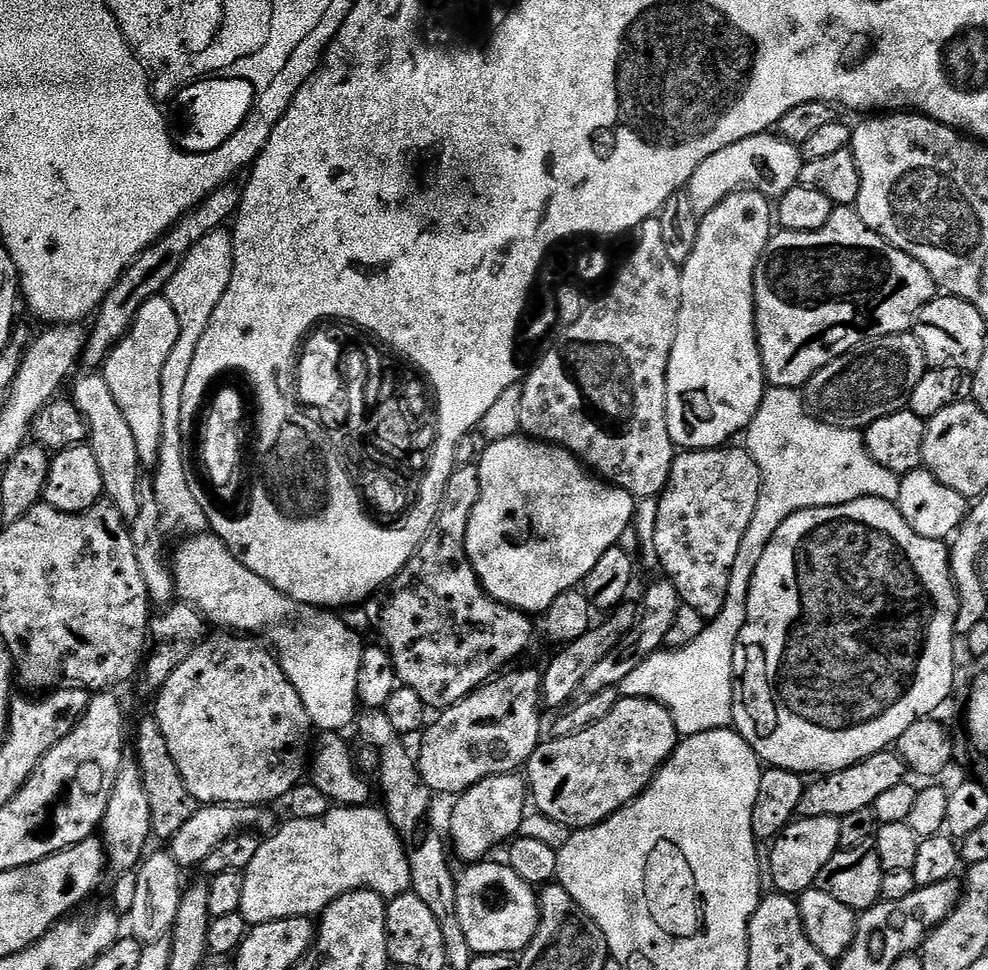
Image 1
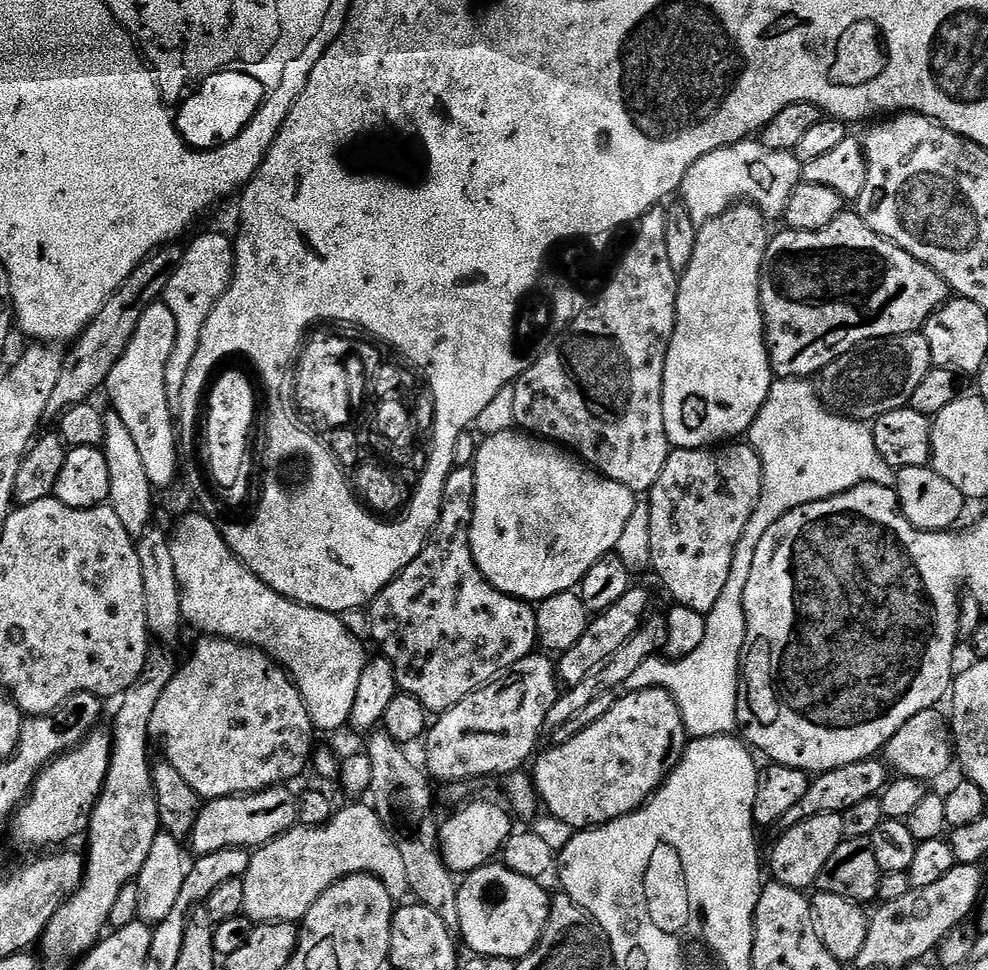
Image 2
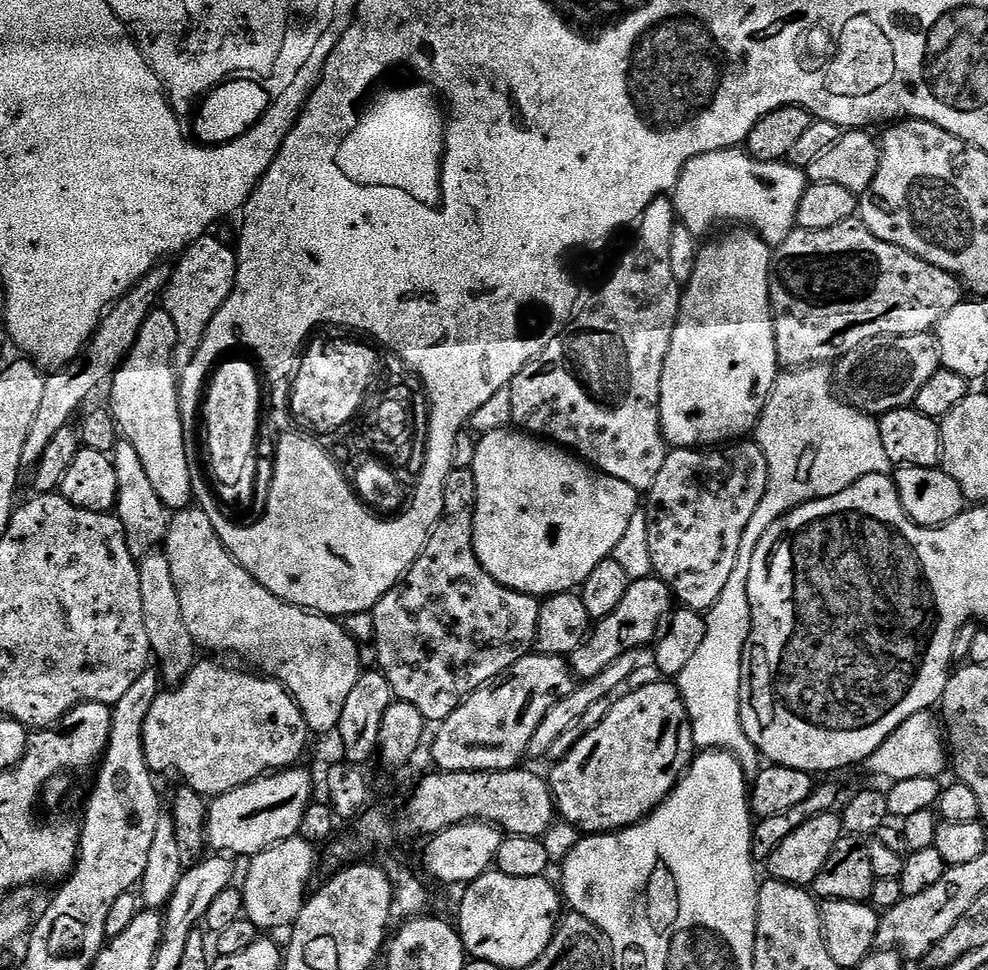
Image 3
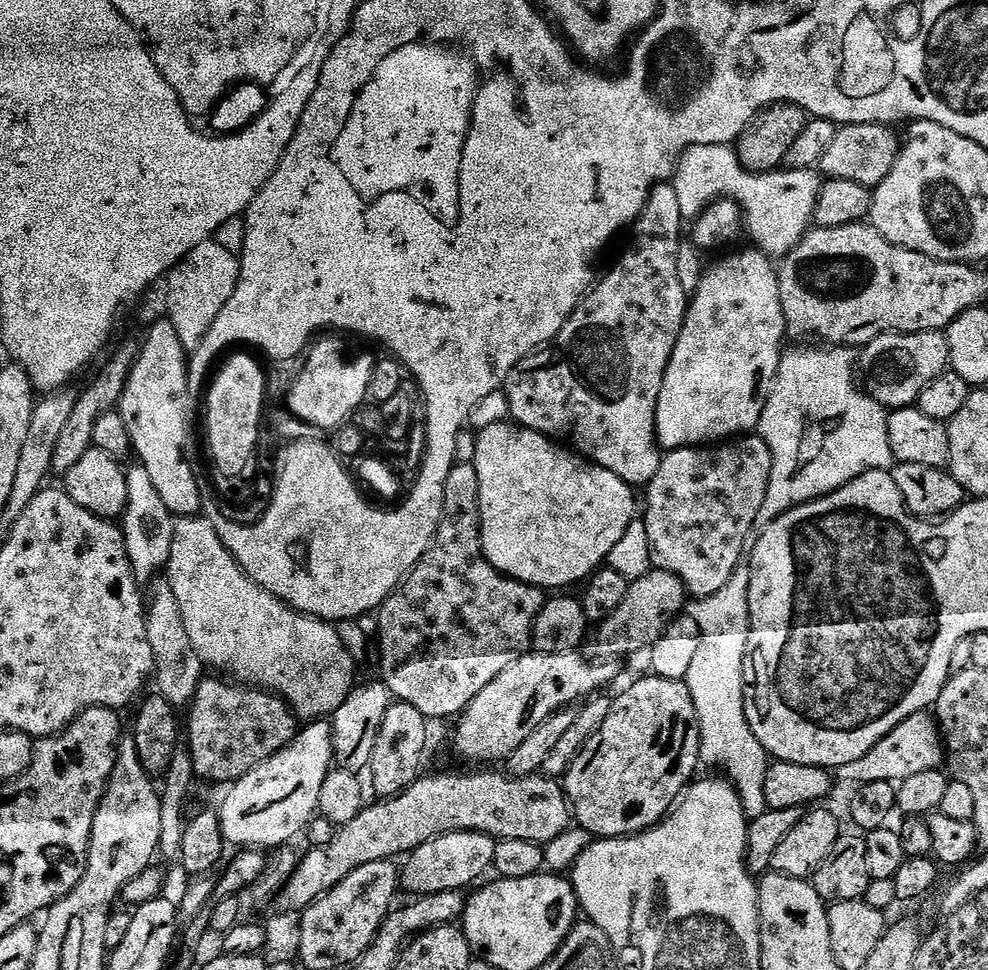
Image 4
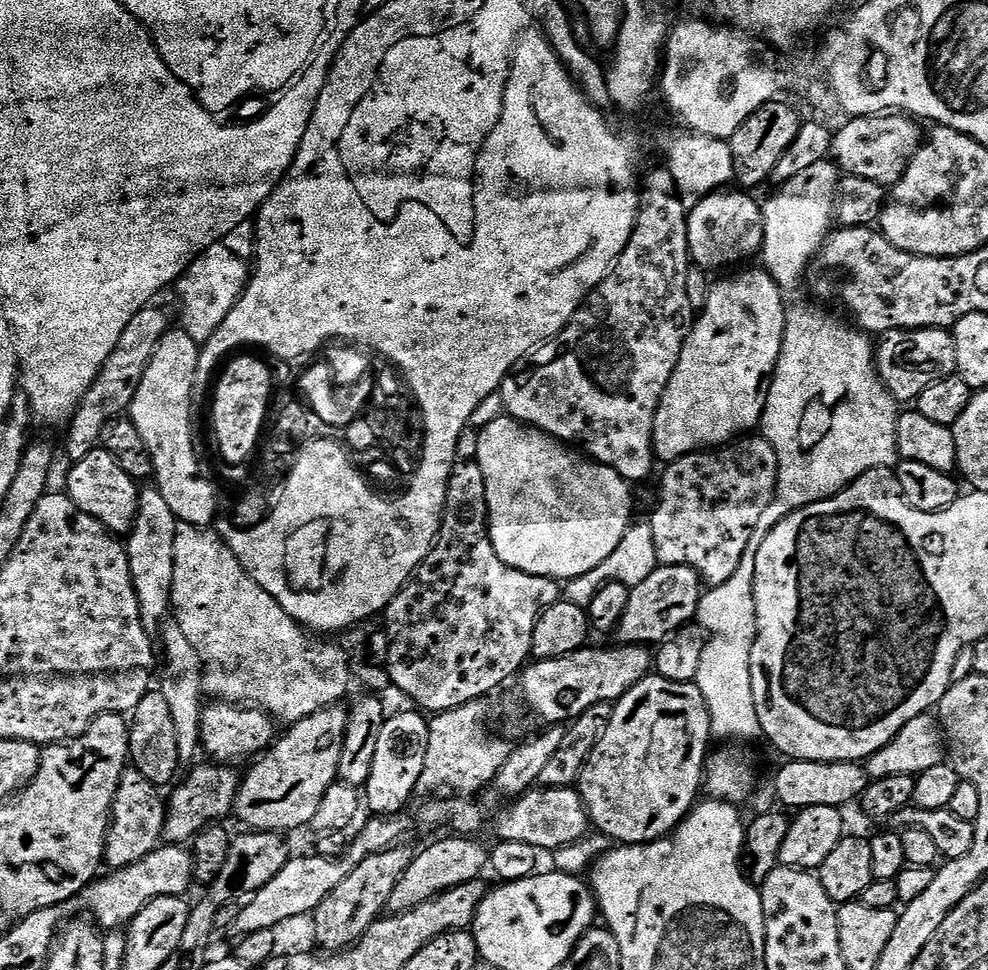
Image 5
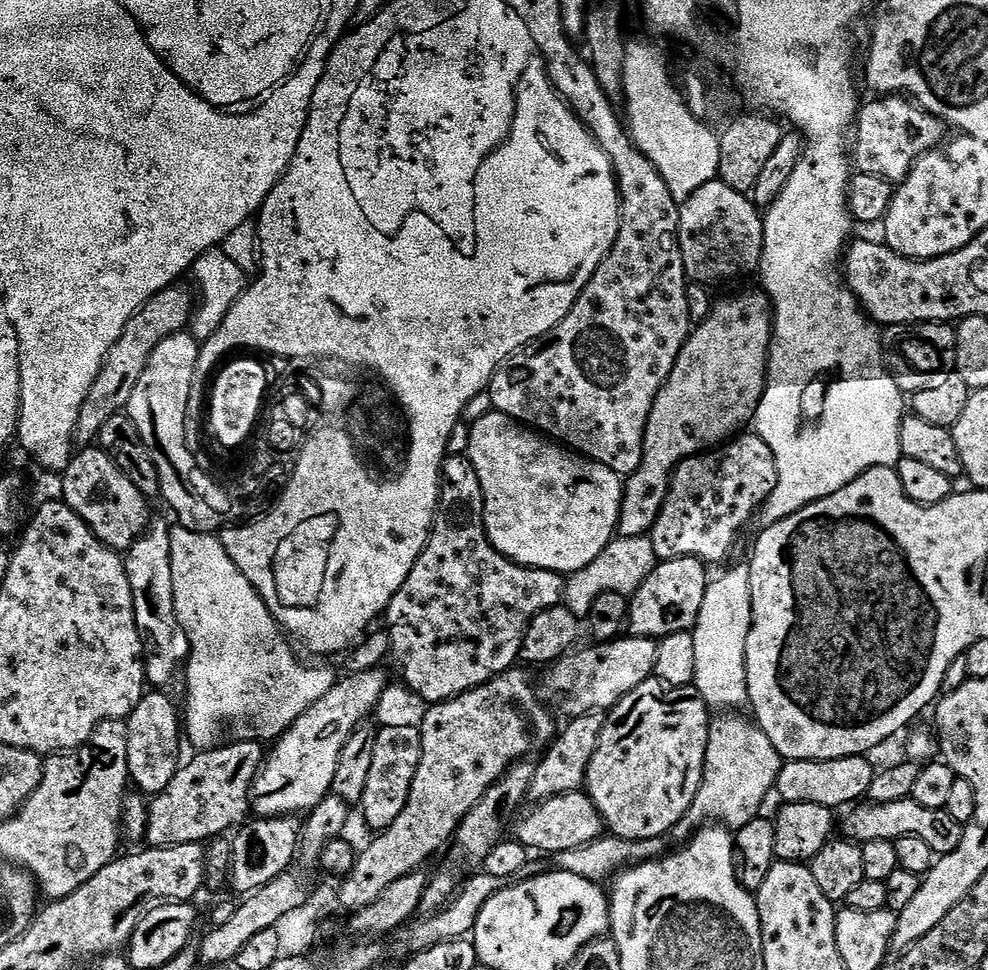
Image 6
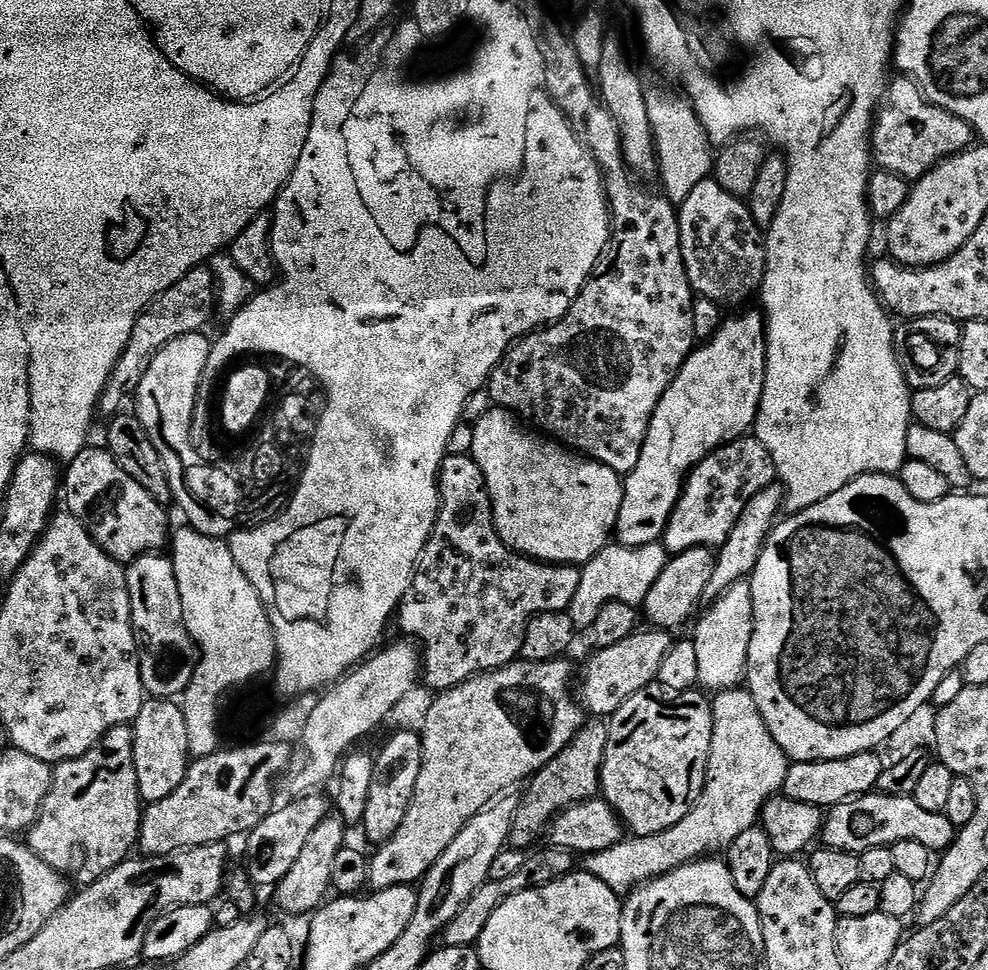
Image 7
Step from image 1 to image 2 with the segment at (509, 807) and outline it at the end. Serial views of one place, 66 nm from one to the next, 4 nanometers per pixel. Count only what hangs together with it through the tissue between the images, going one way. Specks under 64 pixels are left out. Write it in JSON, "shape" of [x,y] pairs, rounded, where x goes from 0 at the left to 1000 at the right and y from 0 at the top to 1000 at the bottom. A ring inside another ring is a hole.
{"shape":[[[482,825],[464,834],[449,851],[444,851],[445,879],[451,894],[460,901],[473,901],[490,895],[509,879],[510,870],[520,859],[520,841],[507,829],[501,829],[498,825]]]}

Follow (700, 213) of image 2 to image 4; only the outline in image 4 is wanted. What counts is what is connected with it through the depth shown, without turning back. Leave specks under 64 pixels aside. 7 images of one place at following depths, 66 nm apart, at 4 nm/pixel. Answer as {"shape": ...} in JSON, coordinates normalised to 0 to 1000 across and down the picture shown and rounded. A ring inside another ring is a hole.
{"shape":[[[735,148],[696,153],[684,166],[679,187],[686,200],[693,225],[703,225],[722,206],[736,204],[745,207],[751,220],[755,239],[761,242],[766,257],[778,266],[793,266],[823,230],[823,219],[829,204],[832,181],[821,173],[756,177],[749,170],[744,152]]]}

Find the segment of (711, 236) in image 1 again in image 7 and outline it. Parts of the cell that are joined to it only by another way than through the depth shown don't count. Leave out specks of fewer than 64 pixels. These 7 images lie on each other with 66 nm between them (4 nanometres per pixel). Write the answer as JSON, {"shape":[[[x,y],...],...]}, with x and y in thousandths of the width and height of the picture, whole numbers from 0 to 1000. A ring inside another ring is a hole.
{"shape":[[[768,321],[752,322],[738,325],[720,348],[701,359],[662,423],[646,480],[630,495],[632,512],[623,535],[621,553],[636,565],[665,560],[672,552],[684,519],[688,516],[688,506],[700,481],[717,471],[718,466],[725,465],[730,458],[749,453],[765,436],[769,411],[773,405],[773,387],[777,380],[775,330]]]}

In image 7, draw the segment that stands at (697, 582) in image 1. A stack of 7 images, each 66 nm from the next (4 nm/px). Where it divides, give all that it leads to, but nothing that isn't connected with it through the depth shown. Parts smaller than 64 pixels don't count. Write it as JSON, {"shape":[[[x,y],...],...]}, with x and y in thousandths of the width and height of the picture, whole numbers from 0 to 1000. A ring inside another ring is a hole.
{"shape":[[[754,447],[747,454],[730,458],[696,488],[688,506],[688,516],[670,554],[672,564],[680,571],[691,571],[700,565],[728,566],[736,561],[754,516],[766,511],[772,503],[782,502],[786,495],[783,476],[764,448]]]}

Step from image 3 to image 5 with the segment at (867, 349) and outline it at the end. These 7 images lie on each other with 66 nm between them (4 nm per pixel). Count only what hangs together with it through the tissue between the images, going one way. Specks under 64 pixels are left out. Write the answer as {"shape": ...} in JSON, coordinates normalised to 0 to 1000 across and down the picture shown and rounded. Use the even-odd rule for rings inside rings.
{"shape":[[[925,338],[904,340],[890,347],[885,359],[885,374],[891,393],[900,408],[908,414],[926,413],[942,396],[948,396],[956,388],[968,382],[966,348],[957,338]],[[891,351],[891,355],[890,355]]]}

